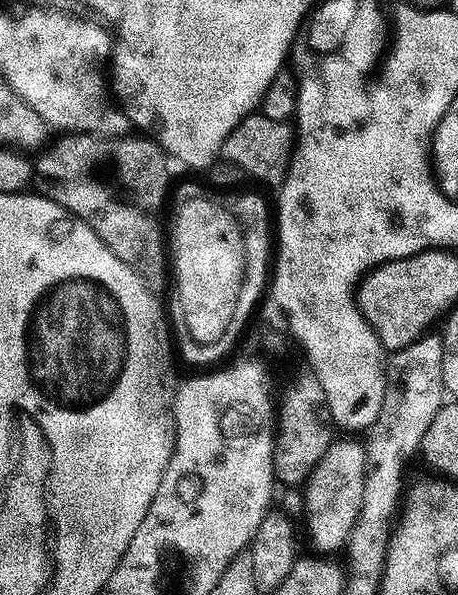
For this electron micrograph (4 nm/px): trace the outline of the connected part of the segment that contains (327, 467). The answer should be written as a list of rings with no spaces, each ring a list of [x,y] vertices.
[[[356,438],[344,439],[348,440],[333,439],[326,454],[322,454],[322,458],[302,485],[308,540],[320,554],[336,554],[332,552],[338,551],[339,548],[341,551],[347,545],[362,506],[362,486],[366,471],[364,445]]]

